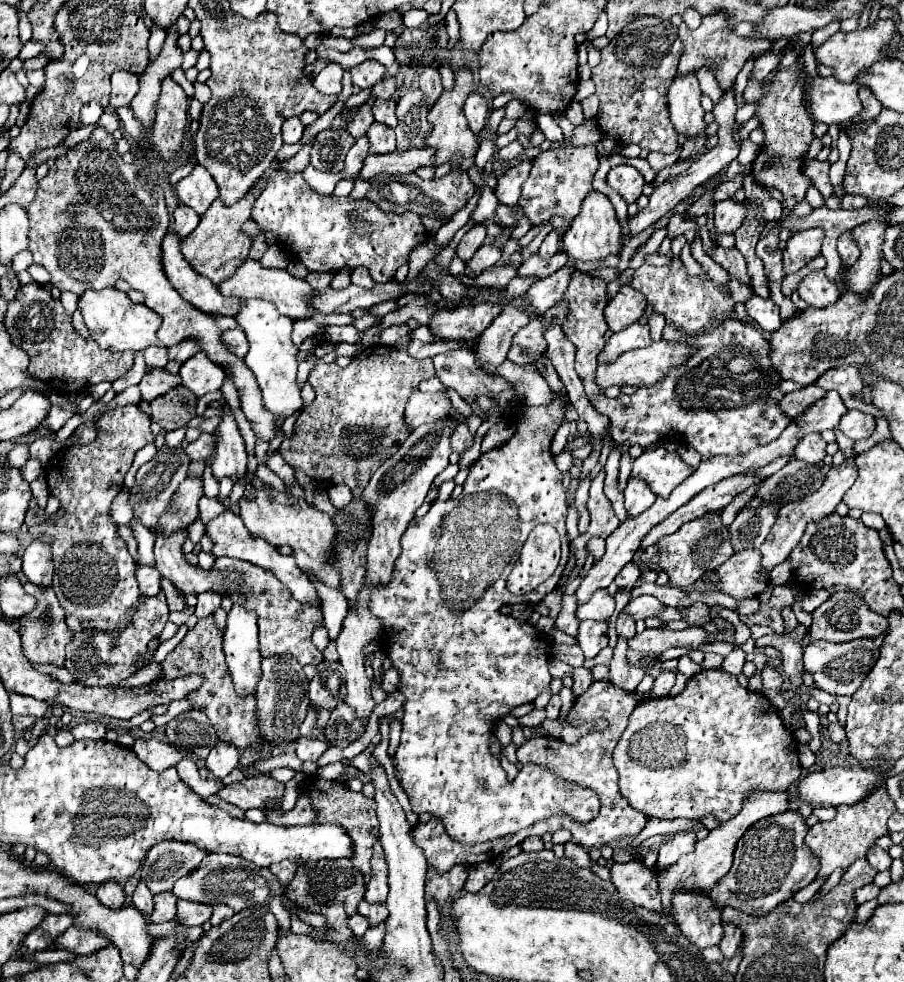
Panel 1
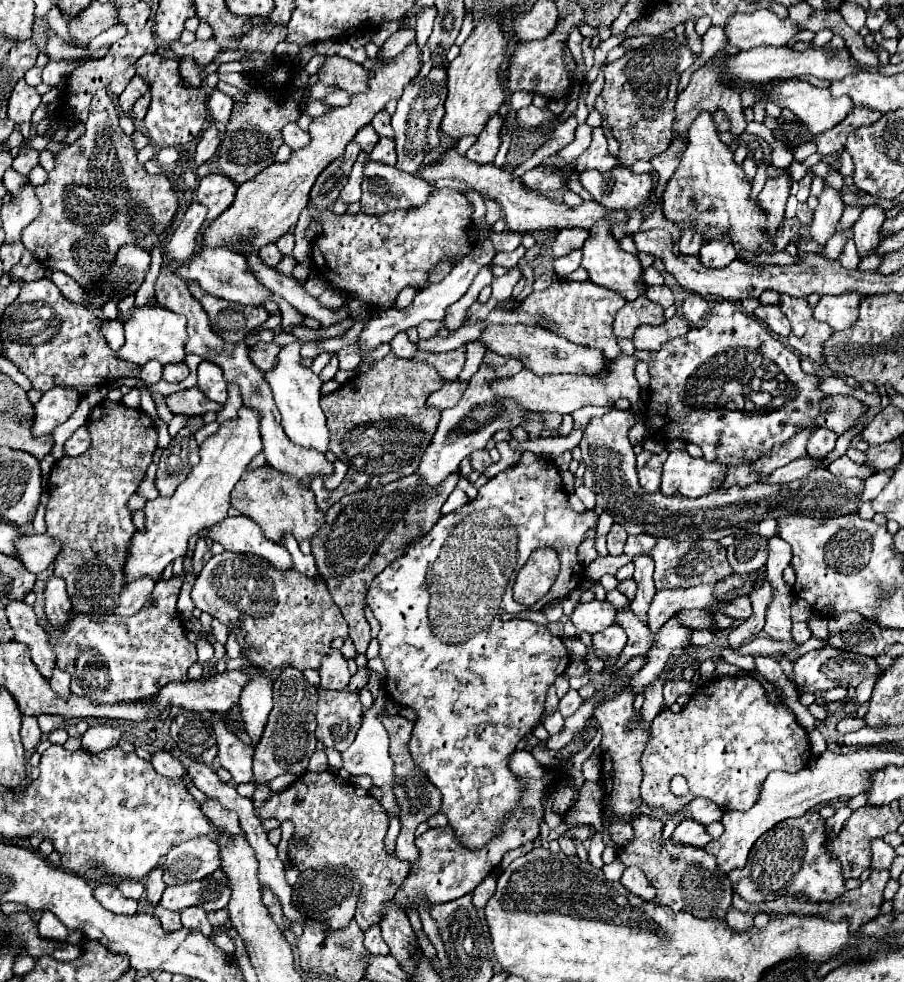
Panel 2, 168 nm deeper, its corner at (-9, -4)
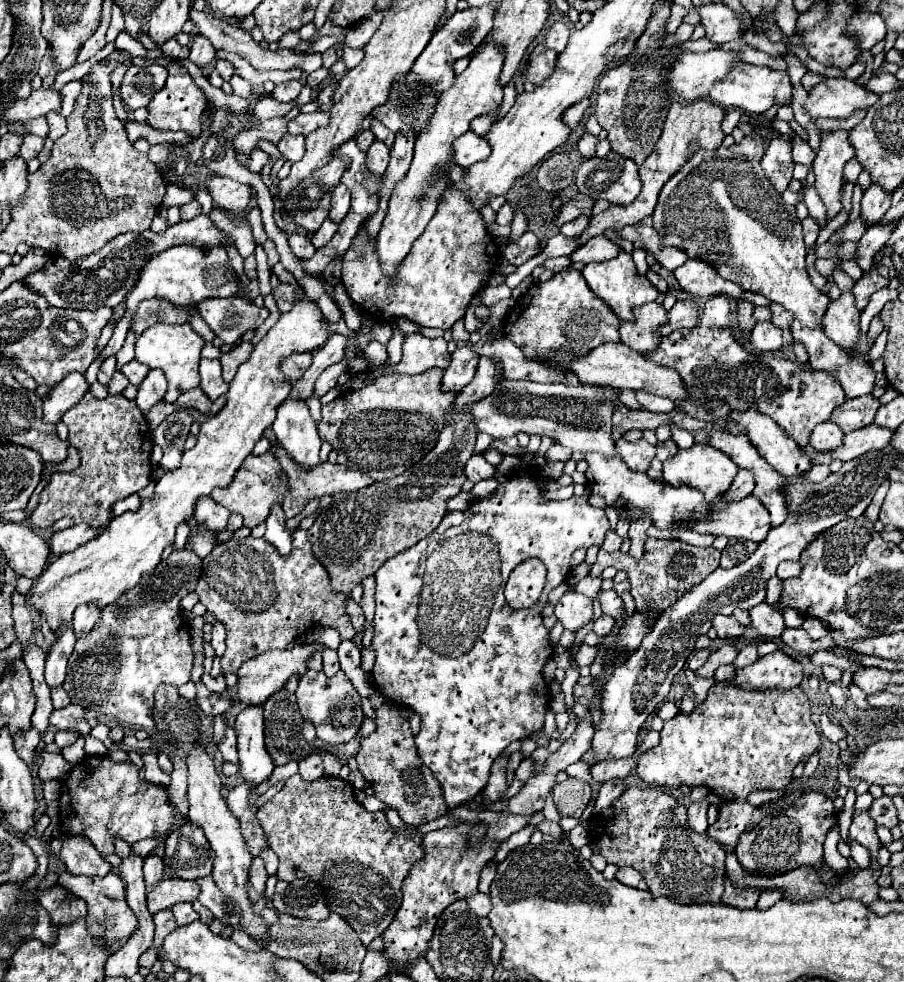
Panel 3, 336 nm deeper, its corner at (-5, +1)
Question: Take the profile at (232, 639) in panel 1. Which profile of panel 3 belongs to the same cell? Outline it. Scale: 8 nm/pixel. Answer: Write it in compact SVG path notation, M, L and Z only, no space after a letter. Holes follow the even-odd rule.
M249 706L241 710L235 722L235 732L241 776L255 784L265 782L275 766L263 742L263 706Z

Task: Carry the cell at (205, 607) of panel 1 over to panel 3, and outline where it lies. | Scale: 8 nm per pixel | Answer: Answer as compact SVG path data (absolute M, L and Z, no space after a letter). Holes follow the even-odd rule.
M221 622L213 624L213 632L211 632L211 644L215 648L215 654L221 656L225 652L225 628Z

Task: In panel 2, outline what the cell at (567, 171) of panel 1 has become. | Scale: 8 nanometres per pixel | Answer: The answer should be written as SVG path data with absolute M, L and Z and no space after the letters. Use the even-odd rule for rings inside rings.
M601 127L593 129L593 141L589 149L579 157L577 161L577 171L587 171L587 169L597 169L597 171L609 171L611 167L617 165L617 159L607 151L607 139L601 131Z

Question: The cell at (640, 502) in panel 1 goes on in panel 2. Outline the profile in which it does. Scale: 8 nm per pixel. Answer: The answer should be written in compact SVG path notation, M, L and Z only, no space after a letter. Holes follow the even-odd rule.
M641 451L637 455L637 475L639 475L639 483L647 493L653 493L659 489L661 483L661 461L655 453L649 451Z

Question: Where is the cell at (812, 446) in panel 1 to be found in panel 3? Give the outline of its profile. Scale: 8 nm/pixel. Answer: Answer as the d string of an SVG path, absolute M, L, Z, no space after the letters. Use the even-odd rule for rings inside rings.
M821 422L819 426L815 426L809 444L815 450L823 452L823 450L833 450L841 446L841 442L843 442L843 432L833 422Z

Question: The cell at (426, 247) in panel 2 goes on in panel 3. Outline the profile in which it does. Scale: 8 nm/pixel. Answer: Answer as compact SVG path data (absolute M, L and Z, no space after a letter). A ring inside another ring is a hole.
M449 186L425 232L413 242L411 252L397 266L395 278L381 274L377 244L361 226L343 256L341 282L355 306L373 320L391 322L393 318L403 316L419 326L447 330L465 316L471 298L487 284L497 256L499 250L491 234L487 234L481 214L469 204L461 190Z

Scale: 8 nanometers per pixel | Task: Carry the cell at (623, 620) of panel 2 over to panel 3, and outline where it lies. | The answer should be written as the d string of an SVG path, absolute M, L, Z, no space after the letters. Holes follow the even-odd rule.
M609 590L609 592L599 592L599 598L601 598L601 608L603 608L603 614L609 614L613 616L615 620L621 620L623 614L625 614L625 608L623 608L623 600L619 598L619 594L615 590Z

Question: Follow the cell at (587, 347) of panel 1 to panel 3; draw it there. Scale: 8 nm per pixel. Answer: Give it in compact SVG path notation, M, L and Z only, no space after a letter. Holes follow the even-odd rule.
M579 270L555 274L547 282L535 282L509 312L503 324L503 334L515 340L517 346L527 346L527 358L541 362L555 350L571 350L571 354L585 354L593 346L605 342L619 342L619 318L615 312L583 282Z

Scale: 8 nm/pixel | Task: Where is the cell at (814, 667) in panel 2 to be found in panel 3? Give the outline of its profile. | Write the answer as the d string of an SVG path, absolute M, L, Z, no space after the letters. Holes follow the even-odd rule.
M781 650L759 658L755 666L739 668L735 676L735 684L743 688L789 690L789 688L801 686L803 680L805 680L803 664Z

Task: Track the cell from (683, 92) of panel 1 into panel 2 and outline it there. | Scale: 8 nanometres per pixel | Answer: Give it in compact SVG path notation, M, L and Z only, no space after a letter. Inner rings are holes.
M703 111L693 121L681 163L667 181L663 193L663 217L679 227L693 225L705 241L729 237L739 259L741 251L749 251L753 255L779 253L785 251L789 243L797 243L801 237L799 219L783 219L783 225L779 225L775 235L767 235L767 213L759 207L757 199L751 199L749 195L751 181L745 177L743 167L733 161L733 151L721 143L711 115Z

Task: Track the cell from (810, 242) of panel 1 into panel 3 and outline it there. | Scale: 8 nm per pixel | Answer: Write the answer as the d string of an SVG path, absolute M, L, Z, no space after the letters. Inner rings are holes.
M839 130L821 136L821 146L813 162L813 172L815 172L815 190L827 208L827 220L831 220L843 208L841 204L843 166L853 156L855 152L847 140L847 132Z

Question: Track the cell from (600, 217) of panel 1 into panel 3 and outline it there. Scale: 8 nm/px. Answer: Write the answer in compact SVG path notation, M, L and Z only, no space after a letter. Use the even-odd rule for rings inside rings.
M621 250L621 252L619 252L615 258L611 258L611 260L585 264L583 276L585 276L589 288L591 288L599 298L603 298L603 300L613 308L613 312L615 312L621 320L633 320L631 308L633 308L633 306L647 304L647 302L655 302L655 298L657 298L657 294L659 294L657 288L655 288L645 276L641 276L641 274L637 272L631 254L625 252L625 250Z

